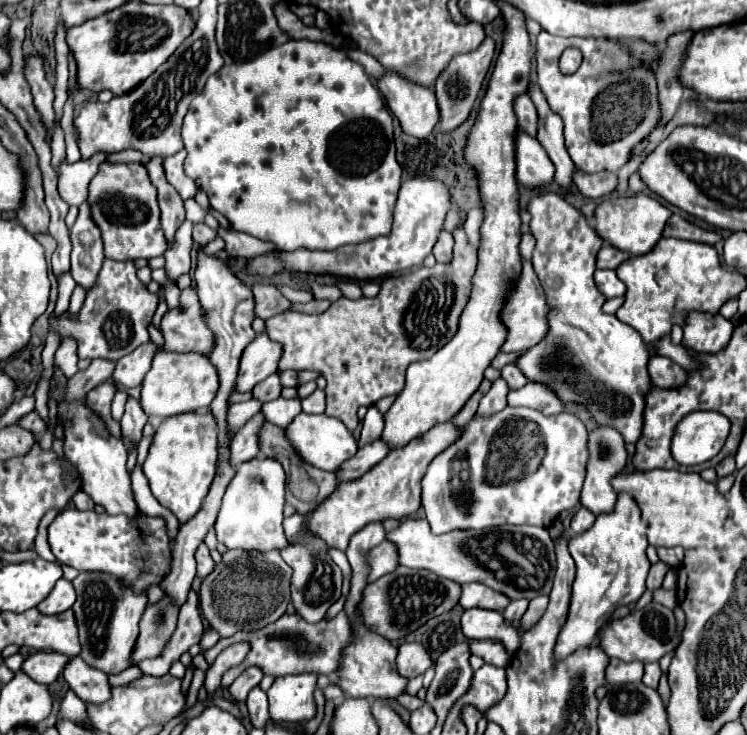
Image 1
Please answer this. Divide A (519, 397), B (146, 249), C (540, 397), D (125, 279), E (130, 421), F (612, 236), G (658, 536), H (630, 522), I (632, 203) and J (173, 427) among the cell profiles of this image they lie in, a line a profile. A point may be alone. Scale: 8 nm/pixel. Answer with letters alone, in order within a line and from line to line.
A C
B
D
E
F I
G
H
J

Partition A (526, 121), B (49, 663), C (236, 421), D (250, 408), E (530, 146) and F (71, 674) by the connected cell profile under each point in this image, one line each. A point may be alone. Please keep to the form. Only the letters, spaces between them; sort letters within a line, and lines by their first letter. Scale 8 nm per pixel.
A
B
C D
E
F

